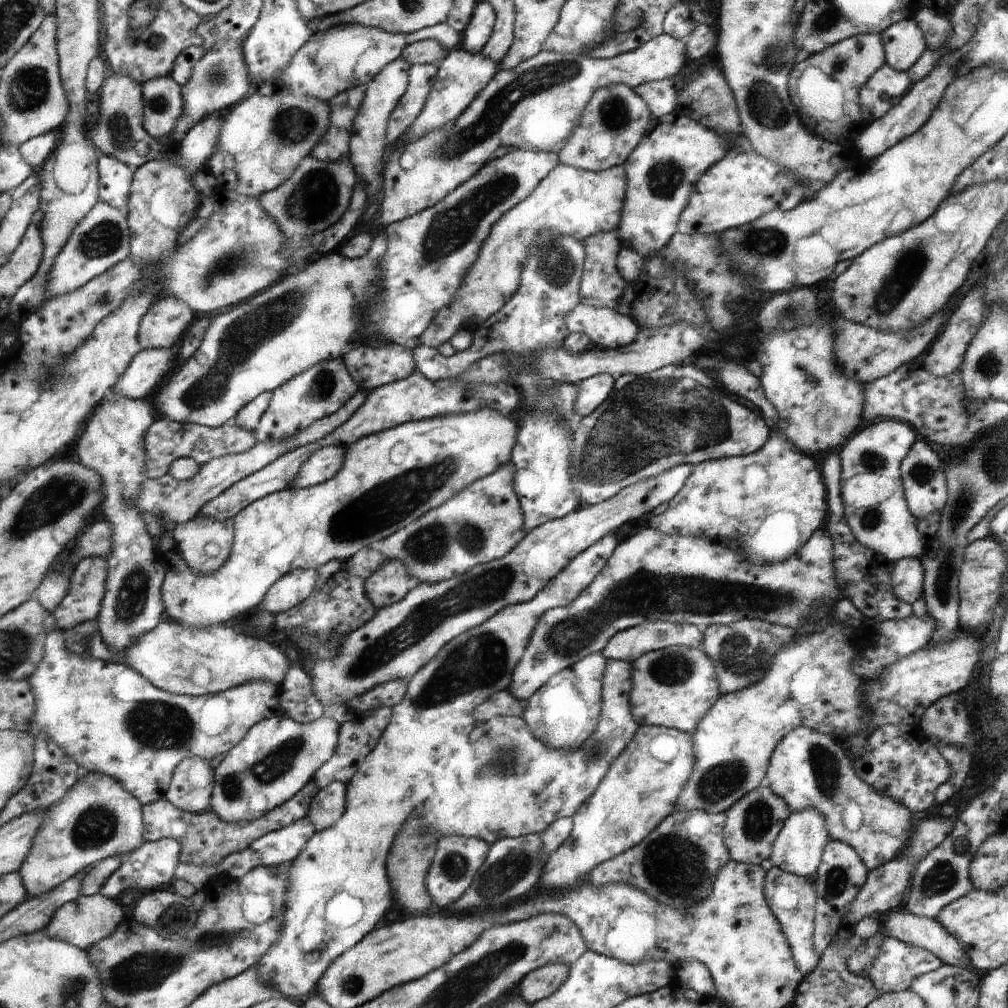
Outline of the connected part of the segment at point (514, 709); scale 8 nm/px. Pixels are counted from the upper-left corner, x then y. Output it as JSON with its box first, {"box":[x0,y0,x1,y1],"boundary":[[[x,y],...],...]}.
{"box":[474,689,529,723],"boundary":[[[509,689],[497,692],[474,712],[477,723],[488,722],[496,716],[521,717],[529,706],[526,700],[518,700]]]}

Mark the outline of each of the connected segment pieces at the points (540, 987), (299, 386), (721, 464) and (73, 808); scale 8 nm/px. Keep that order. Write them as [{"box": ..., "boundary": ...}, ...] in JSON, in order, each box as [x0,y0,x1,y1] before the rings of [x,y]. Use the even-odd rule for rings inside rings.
[{"box":[517,964,569,1004],"boundary":[[[546,964],[537,968],[521,980],[517,993],[529,1004],[552,996],[566,982],[569,966],[565,964]]]},{"box":[255,360,358,442],"boundary":[[[325,360],[301,375],[293,376],[288,383],[272,391],[268,408],[260,417],[255,430],[257,442],[290,440],[310,424],[340,411],[358,392],[354,381],[344,360]]]},{"box":[649,431,826,564],"boundary":[[[774,431],[760,451],[752,455],[708,460],[692,465],[688,482],[669,502],[662,514],[650,518],[649,528],[668,536],[704,536],[717,542],[734,542],[754,564],[776,564],[796,554],[809,542],[814,532],[822,529],[826,518],[826,494],[822,478],[812,458],[798,450],[785,438],[778,438]]]},{"box":[21,772,145,897],"boundary":[[[90,772],[76,788],[45,813],[34,850],[21,874],[31,897],[46,896],[103,860],[133,853],[145,840],[145,807],[122,782]]]}]

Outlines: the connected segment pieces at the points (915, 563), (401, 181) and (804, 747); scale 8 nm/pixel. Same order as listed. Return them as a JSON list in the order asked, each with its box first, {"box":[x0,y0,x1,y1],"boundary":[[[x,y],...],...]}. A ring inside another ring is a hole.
[{"box":[889,559,925,605],"boundary":[[[920,559],[897,560],[889,577],[895,595],[902,602],[912,605],[924,595],[925,571]]]},{"box":[378,34,688,225],"boundary":[[[666,34],[666,36],[657,36],[654,40],[649,40],[636,50],[612,58],[596,59],[588,55],[540,51],[512,70],[500,69],[489,86],[456,120],[450,120],[442,128],[436,128],[418,140],[402,141],[396,146],[384,166],[384,186],[382,187],[384,199],[380,204],[382,213],[378,216],[379,222],[389,225],[408,219],[409,216],[417,215],[433,207],[434,204],[440,203],[450,192],[456,190],[466,180],[472,179],[492,159],[492,154],[498,148],[524,150],[529,147],[540,152],[561,151],[572,138],[589,100],[593,98],[593,93],[598,88],[626,84],[633,89],[642,83],[672,79],[688,61],[687,48],[684,41]]]},{"box":[765,728,912,870],"boundary":[[[794,728],[781,740],[781,744],[770,759],[765,784],[787,801],[790,808],[794,808],[794,812],[810,810],[810,808],[821,812],[825,817],[830,836],[855,849],[870,870],[892,860],[900,852],[898,848],[902,848],[908,836],[912,836],[912,832],[908,834],[908,808],[904,804],[898,804],[897,801],[882,796],[872,785],[866,784],[866,781],[857,775],[855,768],[850,766],[850,760],[846,758],[844,750],[832,742],[832,737],[814,729]]]}]

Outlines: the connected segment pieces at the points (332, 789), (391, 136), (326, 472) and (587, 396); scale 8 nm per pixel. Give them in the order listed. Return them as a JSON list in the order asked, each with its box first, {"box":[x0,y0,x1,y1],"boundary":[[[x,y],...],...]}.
[{"box":[308,781,348,831],"boundary":[[[334,781],[319,789],[308,816],[316,831],[333,827],[342,818],[344,808],[347,808],[346,795],[348,786],[343,782]]]},{"box":[386,65,438,142],"boundary":[[[411,65],[408,69],[409,83],[404,96],[396,104],[386,128],[386,142],[400,140],[408,127],[418,118],[424,108],[428,92],[435,83],[438,68],[432,65]]]},{"box":[289,446,346,489],"boundary":[[[346,446],[320,448],[302,464],[297,478],[289,487],[294,489],[313,487],[333,479],[344,466],[346,449]]]},{"box":[577,373,613,416],"boundary":[[[602,373],[591,376],[584,382],[578,384],[579,395],[577,398],[577,414],[582,416],[592,416],[596,409],[605,402],[613,392],[613,376]]]}]

